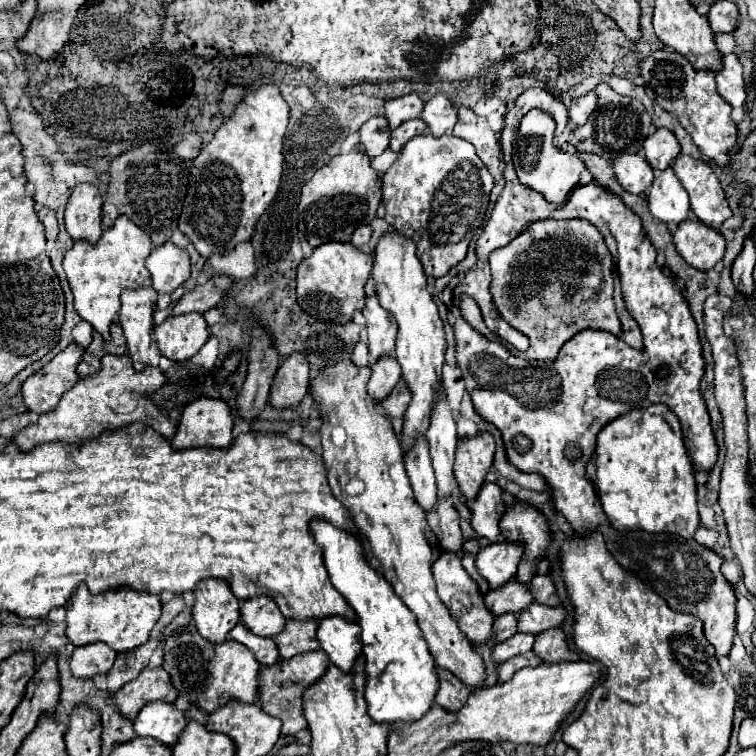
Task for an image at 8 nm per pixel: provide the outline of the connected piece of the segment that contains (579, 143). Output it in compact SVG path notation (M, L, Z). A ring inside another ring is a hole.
M598 84L594 92L598 94L598 108L592 112L590 120L584 126L578 126L574 130L574 136L572 136L574 148L578 152L600 154L602 158L608 158L608 160L616 160L622 154L640 154L642 142L646 140L648 130L652 126L652 120L646 108L638 100L620 96L608 84Z

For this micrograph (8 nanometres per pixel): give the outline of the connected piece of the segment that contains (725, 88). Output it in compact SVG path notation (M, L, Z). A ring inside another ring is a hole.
M722 54L722 70L716 72L718 82L718 94L724 96L728 104L744 106L746 92L744 92L744 80L742 80L742 66L738 62L738 56L734 54Z

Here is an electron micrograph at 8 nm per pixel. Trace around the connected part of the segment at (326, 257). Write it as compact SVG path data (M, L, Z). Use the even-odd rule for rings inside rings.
M326 242L314 248L310 258L298 266L298 304L316 320L330 324L344 324L352 320L354 310L364 308L364 284L370 278L372 254L364 254L350 242Z

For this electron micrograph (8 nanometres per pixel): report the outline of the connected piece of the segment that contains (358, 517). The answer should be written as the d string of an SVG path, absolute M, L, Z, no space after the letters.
M340 360L322 368L310 384L310 396L322 418L320 438L328 484L368 540L374 558L382 564L386 580L418 620L424 640L438 664L436 674L440 686L436 702L446 710L458 710L466 702L470 688L476 690L484 686L484 662L436 594L436 582L430 568L438 558L440 546L426 524L420 504L414 500L404 470L404 452L392 430L390 418L376 410L374 400L366 392L368 378L370 366L356 366L352 360Z

